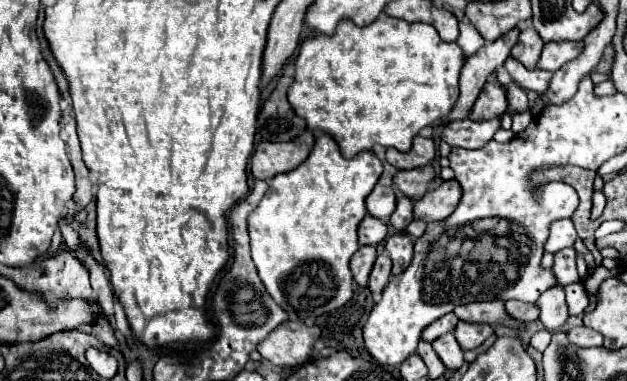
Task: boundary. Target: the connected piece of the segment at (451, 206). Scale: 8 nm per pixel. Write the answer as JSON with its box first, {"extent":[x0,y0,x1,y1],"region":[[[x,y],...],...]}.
{"extent":[415,179,461,223],"region":[[[455,179],[443,181],[437,189],[427,191],[425,197],[415,203],[415,219],[421,219],[425,223],[443,221],[455,211],[459,199],[461,199],[461,185]]]}

